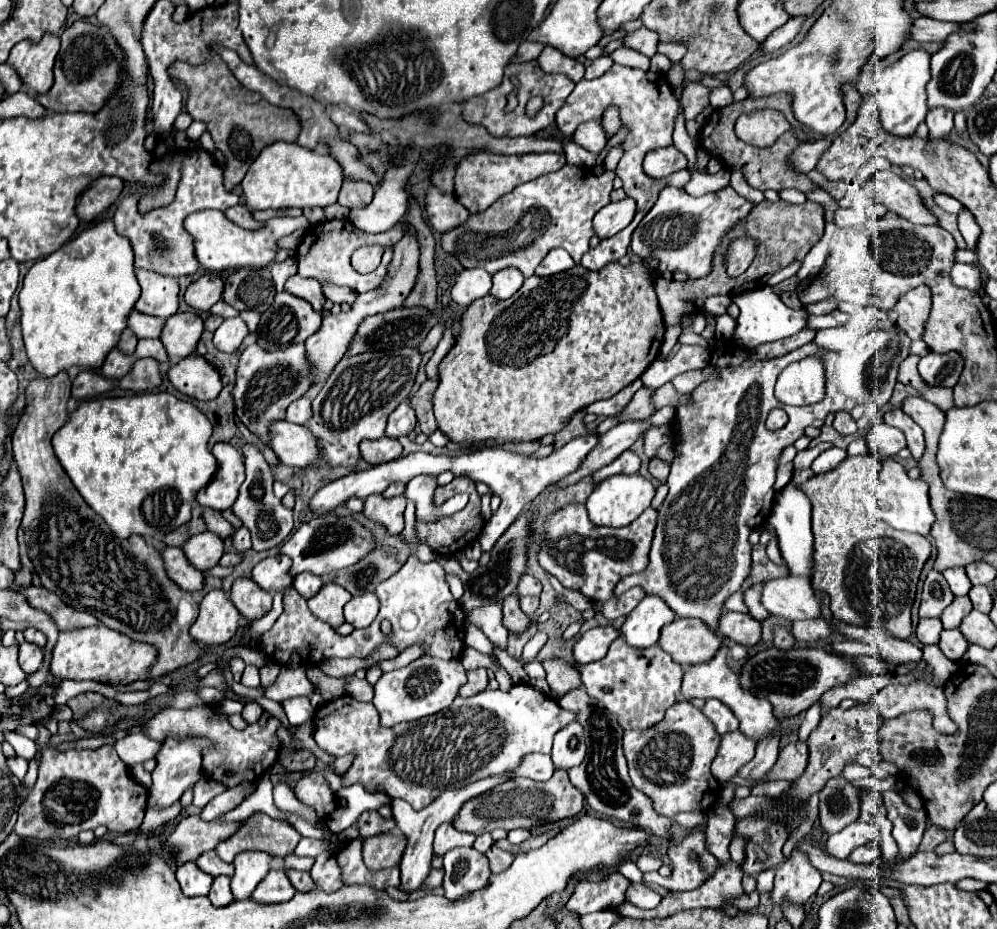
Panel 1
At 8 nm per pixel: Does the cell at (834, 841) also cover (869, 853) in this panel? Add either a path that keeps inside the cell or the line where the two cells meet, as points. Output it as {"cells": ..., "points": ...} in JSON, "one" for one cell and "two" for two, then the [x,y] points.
{"cells":"two","points":[[848,858],[850,853],[852,853],[854,849],[857,849],[858,847],[876,841]]}

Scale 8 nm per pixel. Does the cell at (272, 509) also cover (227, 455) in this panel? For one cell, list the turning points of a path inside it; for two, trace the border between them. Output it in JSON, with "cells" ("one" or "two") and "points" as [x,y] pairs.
{"cells":"two","points":[[232,508],[238,498],[240,487],[245,481],[245,463],[240,448]]}

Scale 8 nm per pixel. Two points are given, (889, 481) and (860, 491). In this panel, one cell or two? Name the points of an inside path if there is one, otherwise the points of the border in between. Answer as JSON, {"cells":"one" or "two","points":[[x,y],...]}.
{"cells":"two","points":[[881,461],[880,481],[878,481],[876,489],[870,493],[870,499],[866,503],[868,509],[872,509],[873,516],[875,516]]}

